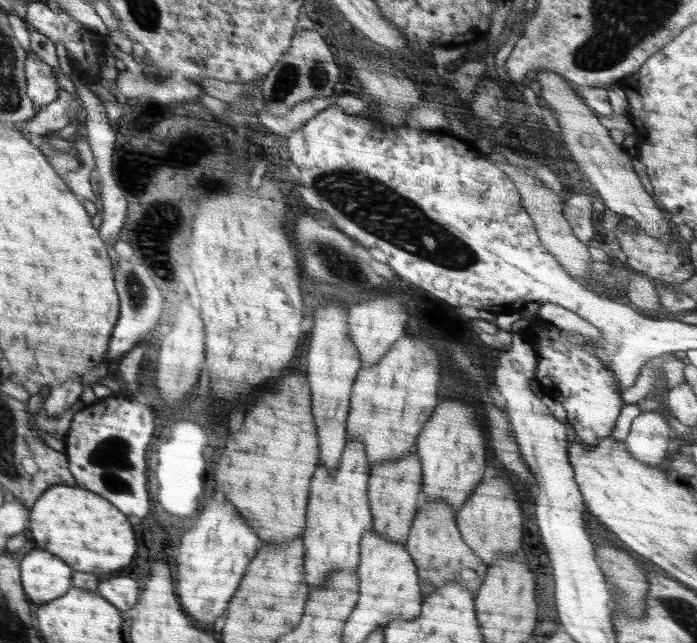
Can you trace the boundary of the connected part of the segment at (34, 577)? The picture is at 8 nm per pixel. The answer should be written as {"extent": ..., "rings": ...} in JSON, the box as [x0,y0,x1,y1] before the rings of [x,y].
{"extent":[19,550,74,608],"rings":[[[32,550],[19,562],[22,587],[35,608],[62,596],[70,588],[74,570],[46,550]]]}

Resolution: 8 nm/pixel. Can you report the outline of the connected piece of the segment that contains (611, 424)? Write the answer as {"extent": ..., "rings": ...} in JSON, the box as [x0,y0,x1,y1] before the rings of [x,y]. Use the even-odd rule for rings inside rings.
{"extent":[520,319,624,448],"rings":[[[540,319],[532,320],[529,326],[520,330],[520,336],[532,345],[536,353],[535,380],[543,396],[550,396],[560,402],[567,412],[567,421],[573,426],[575,434],[580,438],[580,444],[586,448],[594,448],[594,444],[606,436],[611,436],[616,426],[616,420],[624,405],[621,398],[621,391],[616,388],[616,380],[612,370],[595,355],[593,337],[584,336],[570,330],[564,330],[560,326],[548,322],[541,322]]]}

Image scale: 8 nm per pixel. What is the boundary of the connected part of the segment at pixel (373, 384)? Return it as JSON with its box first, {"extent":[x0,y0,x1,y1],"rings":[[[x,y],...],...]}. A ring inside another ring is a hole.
{"extent":[347,336,442,465],"rings":[[[404,336],[394,341],[376,363],[362,367],[352,385],[347,416],[347,441],[362,439],[368,465],[394,461],[412,452],[418,435],[438,405],[442,372],[440,352],[420,338]]]}

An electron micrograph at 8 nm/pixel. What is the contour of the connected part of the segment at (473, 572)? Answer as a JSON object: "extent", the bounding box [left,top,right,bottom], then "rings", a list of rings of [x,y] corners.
{"extent":[405,499,488,598],"rings":[[[422,499],[412,519],[405,547],[418,568],[418,584],[423,598],[450,581],[458,581],[470,590],[474,597],[477,596],[488,567],[462,540],[457,527],[457,513],[450,503],[442,499],[428,502]]]}

